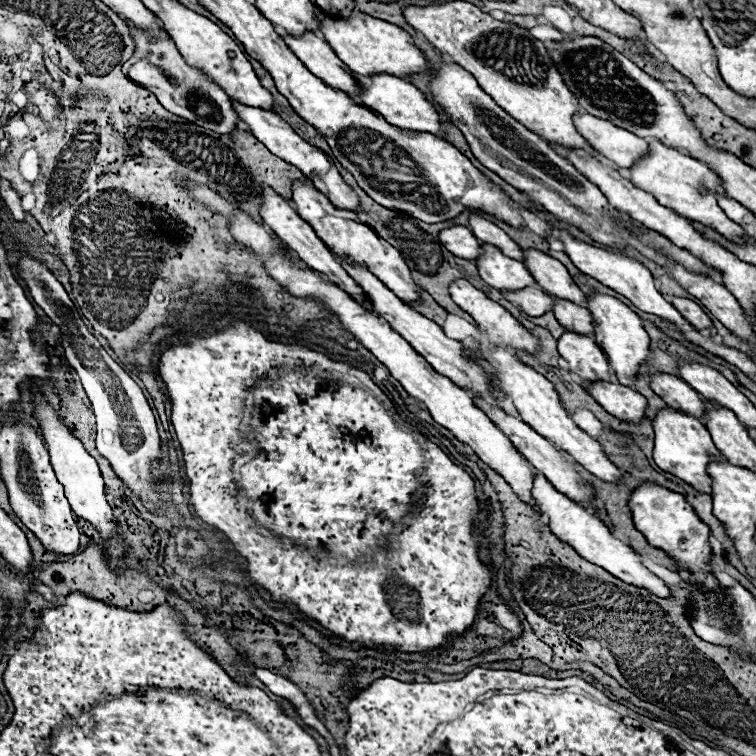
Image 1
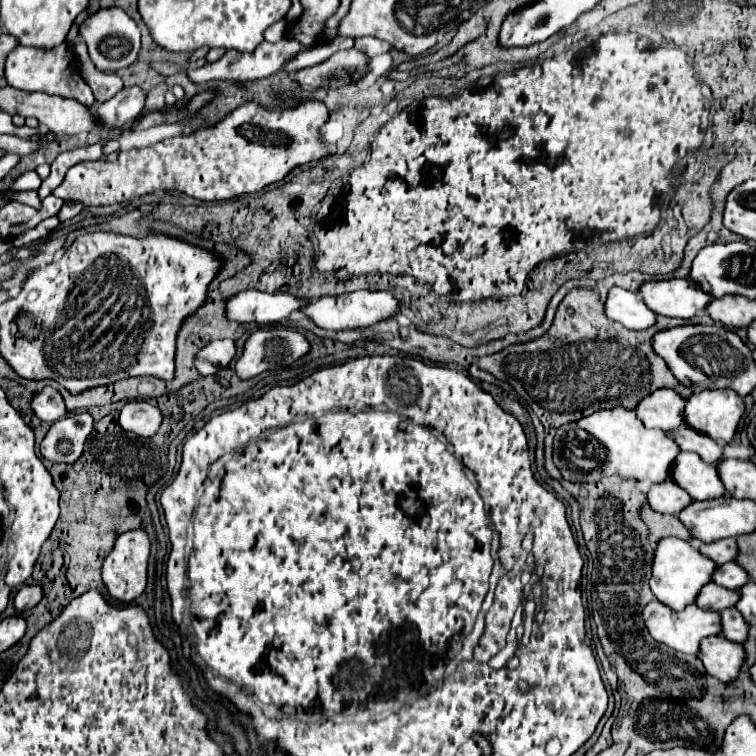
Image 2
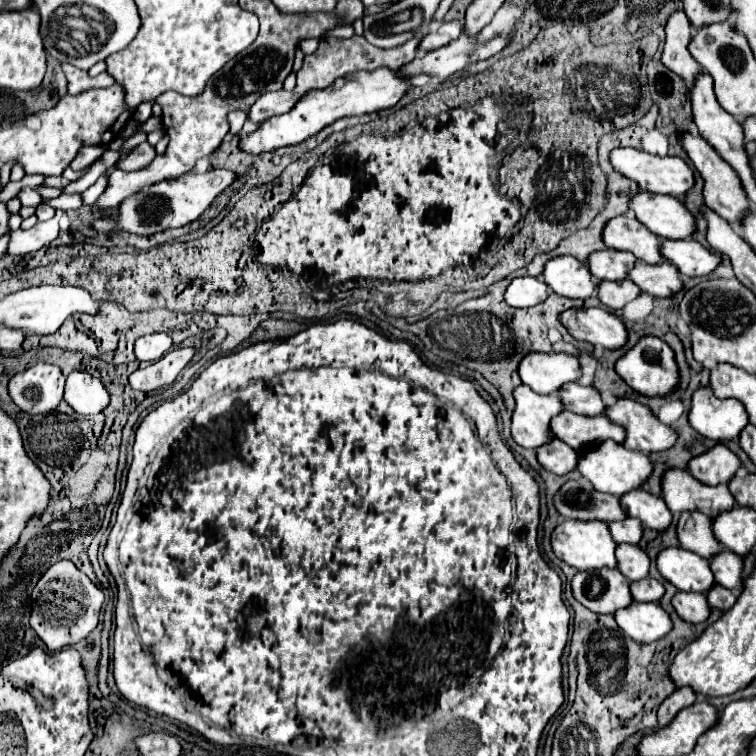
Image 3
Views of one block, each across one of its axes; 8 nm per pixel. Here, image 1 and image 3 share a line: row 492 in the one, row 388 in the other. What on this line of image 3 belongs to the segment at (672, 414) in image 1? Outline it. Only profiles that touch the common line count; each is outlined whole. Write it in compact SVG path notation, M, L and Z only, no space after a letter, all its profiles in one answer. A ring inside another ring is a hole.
M700 388L692 396L690 424L704 438L716 442L738 440L748 424L748 412L738 400L718 400L710 388Z

